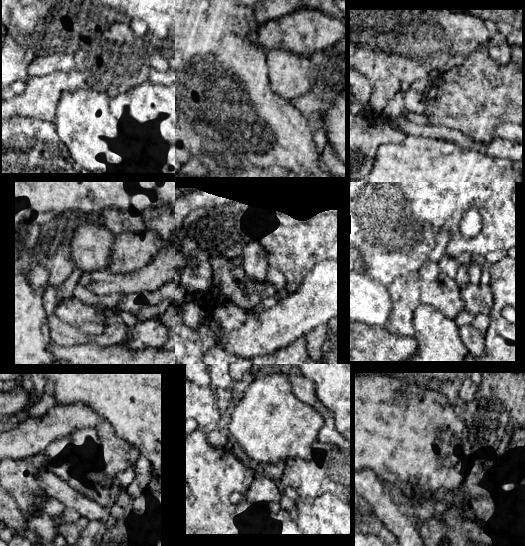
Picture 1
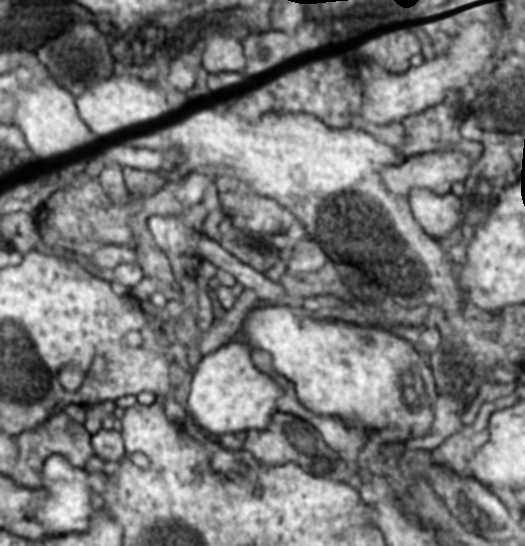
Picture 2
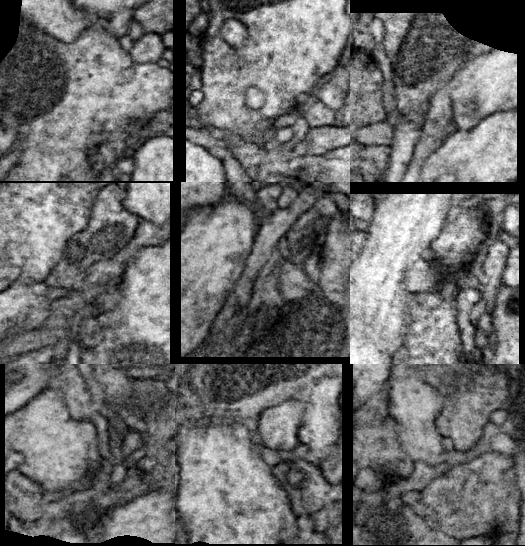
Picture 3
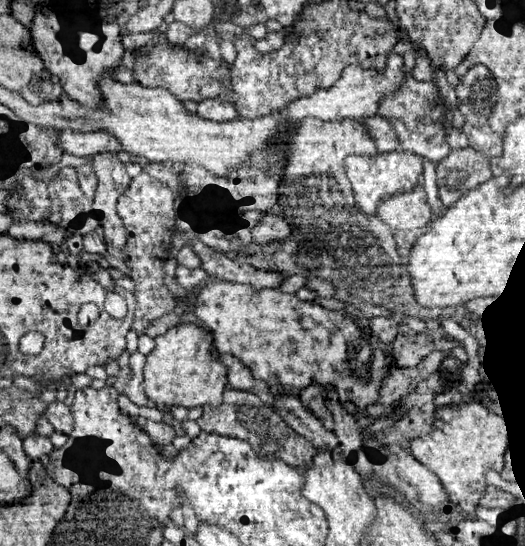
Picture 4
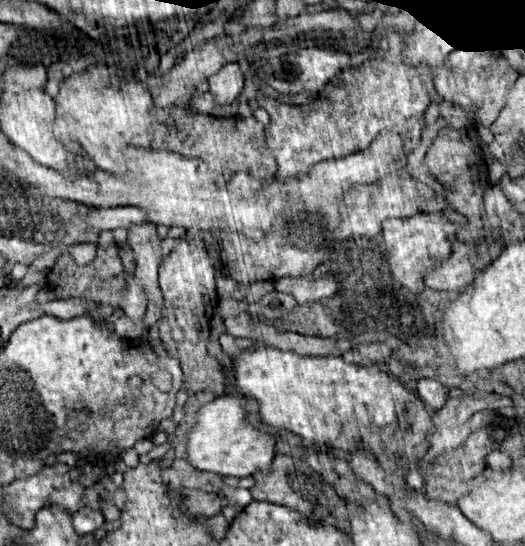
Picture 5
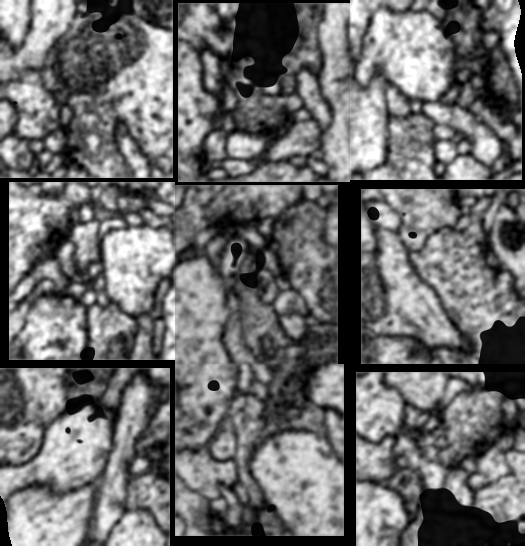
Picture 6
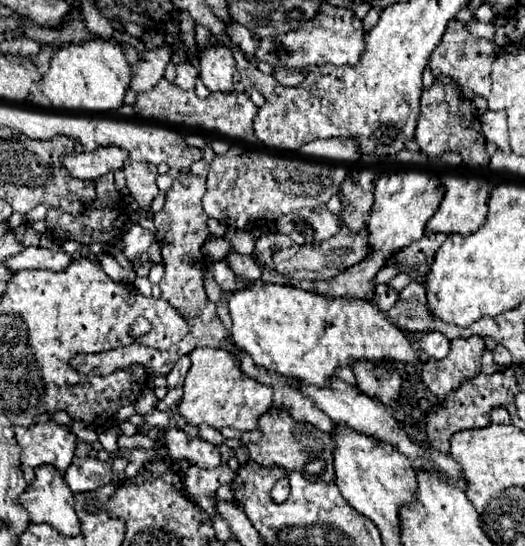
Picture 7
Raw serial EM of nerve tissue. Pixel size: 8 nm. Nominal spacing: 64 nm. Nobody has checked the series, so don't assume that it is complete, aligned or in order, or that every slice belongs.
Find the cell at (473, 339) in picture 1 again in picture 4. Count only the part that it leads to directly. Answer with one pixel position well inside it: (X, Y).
(35, 446)

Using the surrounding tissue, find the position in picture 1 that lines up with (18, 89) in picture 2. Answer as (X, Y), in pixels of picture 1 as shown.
(53, 90)

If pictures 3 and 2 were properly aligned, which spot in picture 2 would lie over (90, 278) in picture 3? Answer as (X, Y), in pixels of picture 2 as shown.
(343, 445)

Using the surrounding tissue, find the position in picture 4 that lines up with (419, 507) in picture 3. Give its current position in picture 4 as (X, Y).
(460, 67)

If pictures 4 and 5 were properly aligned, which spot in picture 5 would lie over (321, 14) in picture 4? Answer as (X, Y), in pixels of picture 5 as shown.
(354, 78)

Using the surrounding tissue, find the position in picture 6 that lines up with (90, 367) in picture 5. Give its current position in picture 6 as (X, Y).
(161, 114)

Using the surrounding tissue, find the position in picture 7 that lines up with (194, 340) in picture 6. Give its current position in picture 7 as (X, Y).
(312, 329)

